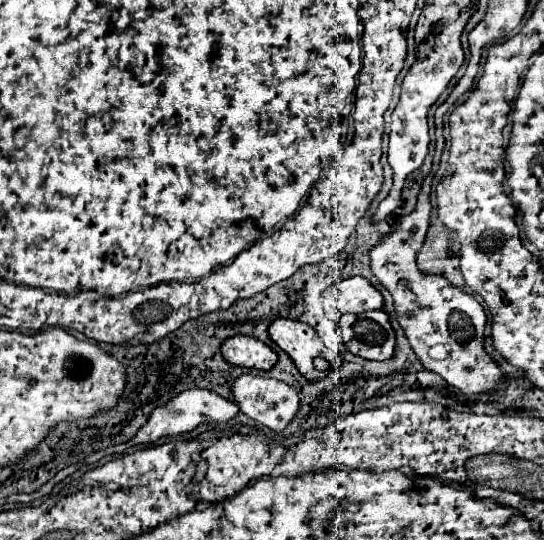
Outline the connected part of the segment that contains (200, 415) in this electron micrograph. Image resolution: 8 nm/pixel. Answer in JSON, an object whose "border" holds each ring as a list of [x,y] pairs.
{"border":[[[190,389],[190,391],[184,391],[180,393],[178,397],[174,397],[170,403],[158,407],[158,411],[154,411],[154,415],[150,415],[146,427],[142,427],[142,431],[138,431],[138,435],[130,441],[130,443],[124,443],[124,445],[118,445],[118,447],[110,447],[102,453],[96,455],[96,459],[102,459],[104,455],[114,455],[114,453],[122,453],[134,445],[140,445],[140,443],[154,443],[162,437],[176,437],[176,435],[184,435],[184,433],[190,433],[192,429],[196,429],[198,425],[202,423],[208,423],[208,421],[214,421],[214,423],[228,423],[236,413],[238,413],[238,405],[236,403],[230,403],[228,399],[220,397],[218,393],[212,393],[208,389]]]}

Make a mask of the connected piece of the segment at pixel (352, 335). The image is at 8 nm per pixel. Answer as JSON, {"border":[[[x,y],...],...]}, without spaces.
{"border":[[[384,311],[344,315],[340,319],[340,331],[350,353],[362,359],[386,361],[394,353],[396,335],[390,325],[390,317]]]}

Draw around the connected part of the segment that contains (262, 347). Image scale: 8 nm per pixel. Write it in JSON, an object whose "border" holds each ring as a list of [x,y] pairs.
{"border":[[[236,335],[232,339],[226,339],[222,345],[222,355],[230,365],[248,369],[268,371],[278,363],[278,355],[266,343],[248,335]]]}

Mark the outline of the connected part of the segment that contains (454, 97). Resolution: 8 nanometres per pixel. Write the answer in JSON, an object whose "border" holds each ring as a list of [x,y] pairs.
{"border":[[[470,61],[470,63],[468,63],[468,69],[466,69],[466,73],[464,73],[464,77],[456,83],[456,87],[452,89],[452,93],[448,95],[448,99],[436,109],[436,115],[444,115],[444,113],[458,101],[458,97],[462,97],[462,95],[472,87],[474,77],[476,77],[476,71],[478,71],[478,63],[476,63],[476,61]]]}

